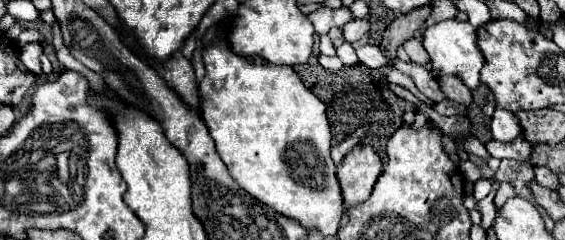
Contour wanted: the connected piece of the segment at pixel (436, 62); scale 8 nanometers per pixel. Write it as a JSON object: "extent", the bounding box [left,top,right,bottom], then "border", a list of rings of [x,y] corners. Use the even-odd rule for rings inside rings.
{"extent":[421,18,485,88],"border":[[[455,18],[427,26],[421,34],[421,42],[431,58],[431,74],[433,76],[453,74],[453,76],[459,76],[467,88],[477,88],[481,66],[485,64],[485,60],[481,58],[481,50],[477,50],[475,38],[477,38],[475,28],[469,22],[457,22]]]}

